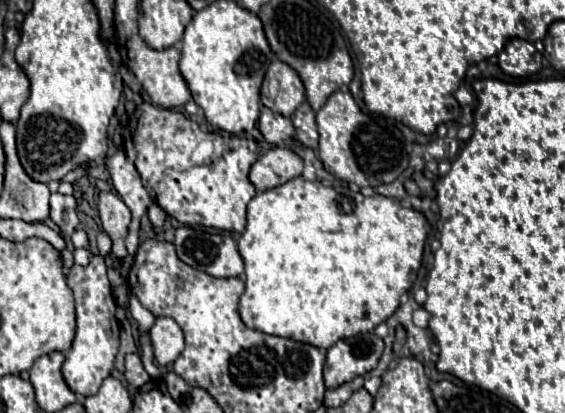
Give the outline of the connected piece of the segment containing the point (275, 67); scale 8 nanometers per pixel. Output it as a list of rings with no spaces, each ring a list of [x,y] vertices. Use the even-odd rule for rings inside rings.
[[[273,60],[265,72],[261,96],[269,96],[275,110],[289,118],[305,100],[305,86],[291,66],[281,60]]]

